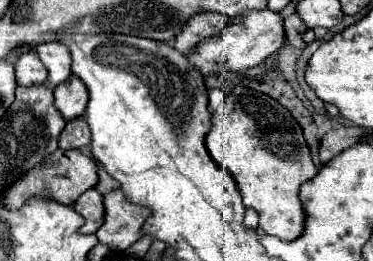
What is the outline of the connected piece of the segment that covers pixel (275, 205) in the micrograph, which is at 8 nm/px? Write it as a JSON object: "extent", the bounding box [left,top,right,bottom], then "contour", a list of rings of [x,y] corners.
{"extent":[206,85,318,241],"contour":[[[238,85],[232,93],[226,95],[226,103],[220,111],[212,113],[212,129],[206,137],[206,147],[210,155],[228,171],[228,175],[234,179],[242,203],[260,215],[260,231],[266,235],[274,235],[282,241],[294,241],[304,231],[304,207],[300,201],[300,185],[314,179],[318,175],[318,169],[312,161],[308,143],[302,135],[302,127],[296,123],[296,119],[284,109],[280,103],[276,103],[272,97],[262,95],[258,91],[252,91],[248,87]]]}

